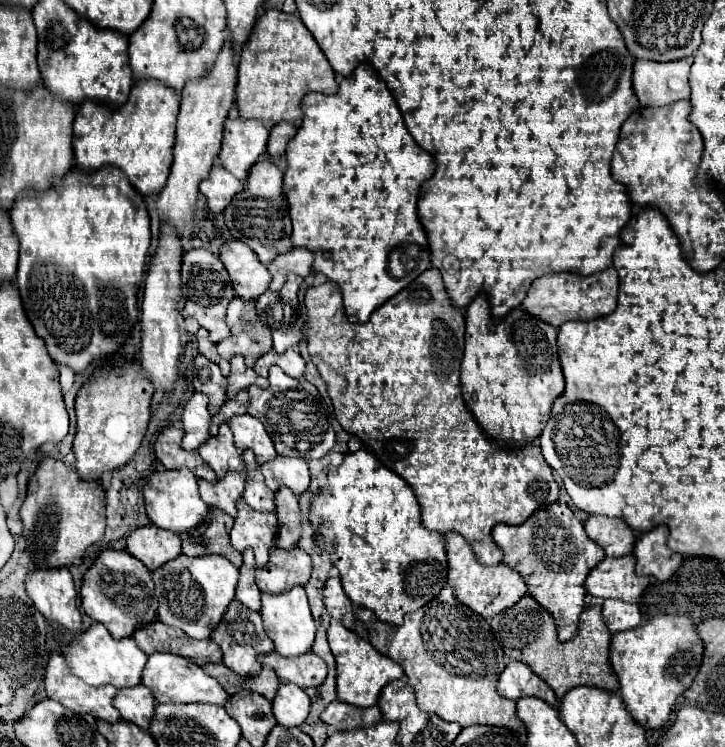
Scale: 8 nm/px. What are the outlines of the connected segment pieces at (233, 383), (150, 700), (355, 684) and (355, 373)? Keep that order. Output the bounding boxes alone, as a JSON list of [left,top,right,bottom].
[[228,355,258,399],[114,683,156,731],[328,621,404,707],[304,267,560,565]]

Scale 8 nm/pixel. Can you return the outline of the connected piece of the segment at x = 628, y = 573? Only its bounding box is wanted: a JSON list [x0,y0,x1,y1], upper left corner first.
[586,557,650,603]

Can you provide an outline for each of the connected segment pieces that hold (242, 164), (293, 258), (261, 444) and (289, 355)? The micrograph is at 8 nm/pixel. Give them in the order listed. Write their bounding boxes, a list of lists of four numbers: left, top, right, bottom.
[[220,119,270,181],[268,247,314,291],[228,413,276,465],[264,349,306,379]]

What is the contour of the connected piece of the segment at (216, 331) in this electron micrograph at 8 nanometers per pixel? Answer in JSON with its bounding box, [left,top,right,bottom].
[182,249,236,343]

